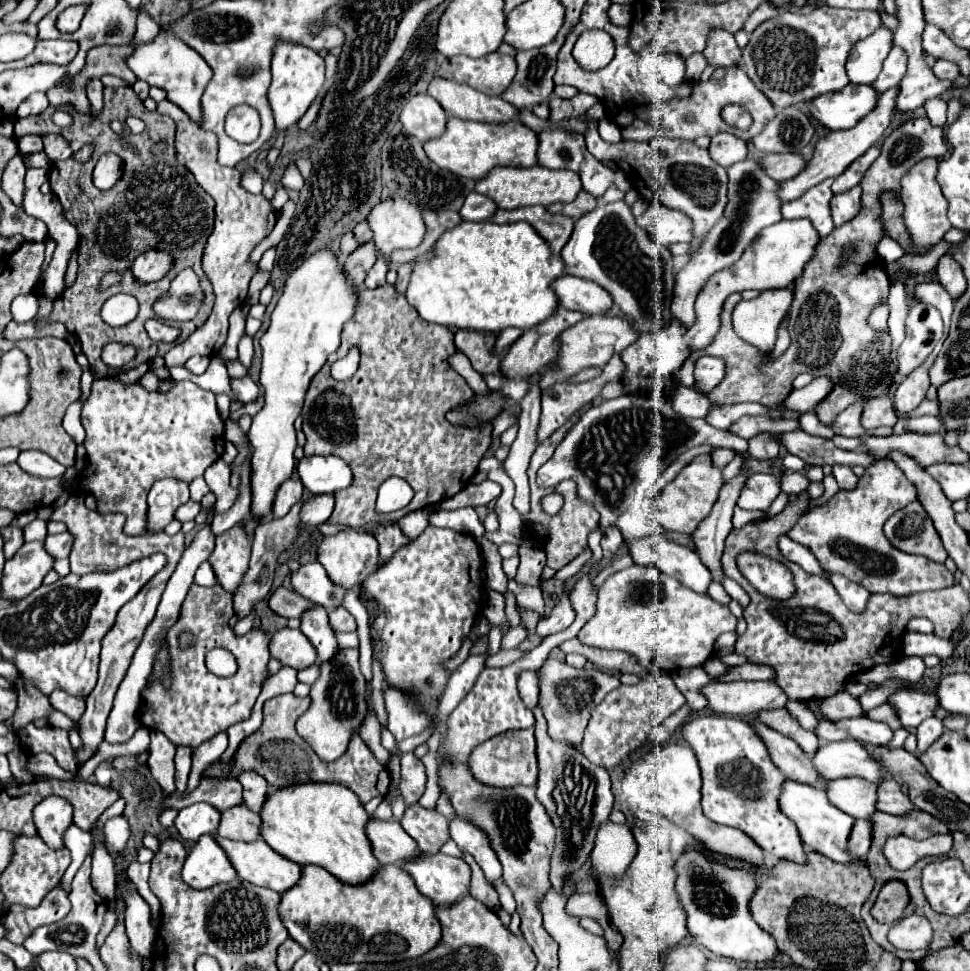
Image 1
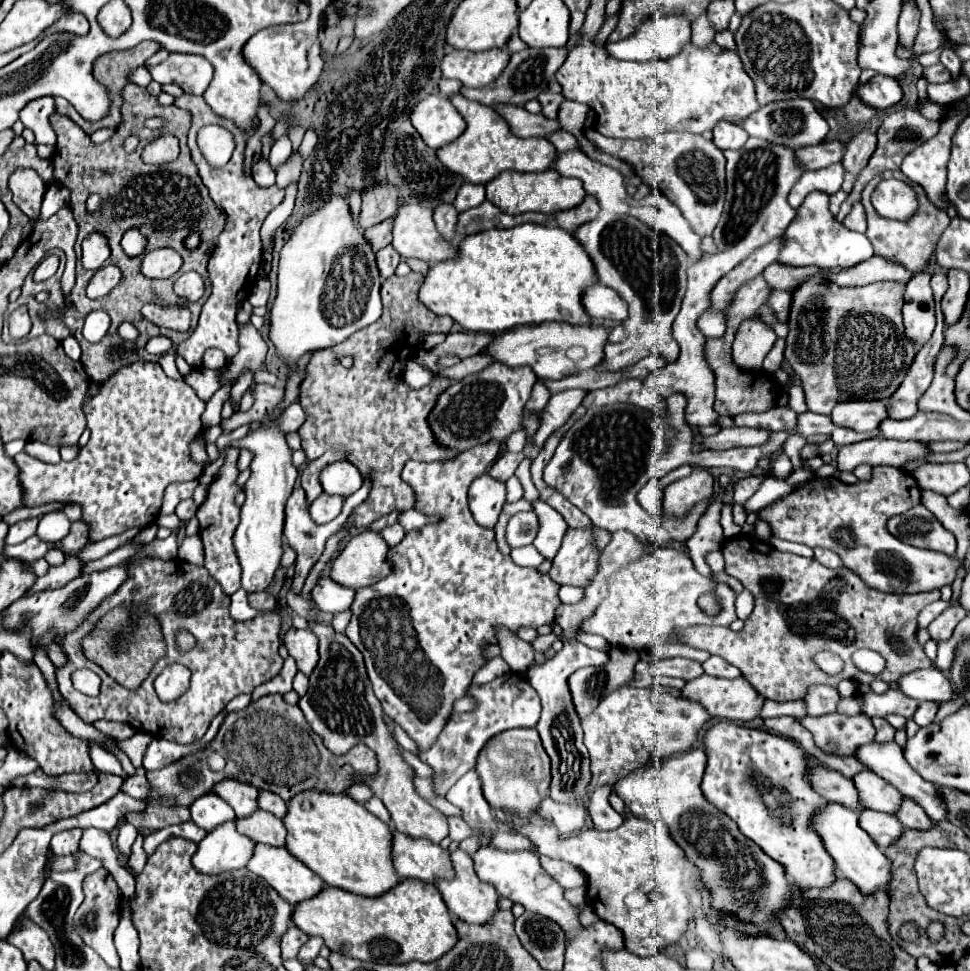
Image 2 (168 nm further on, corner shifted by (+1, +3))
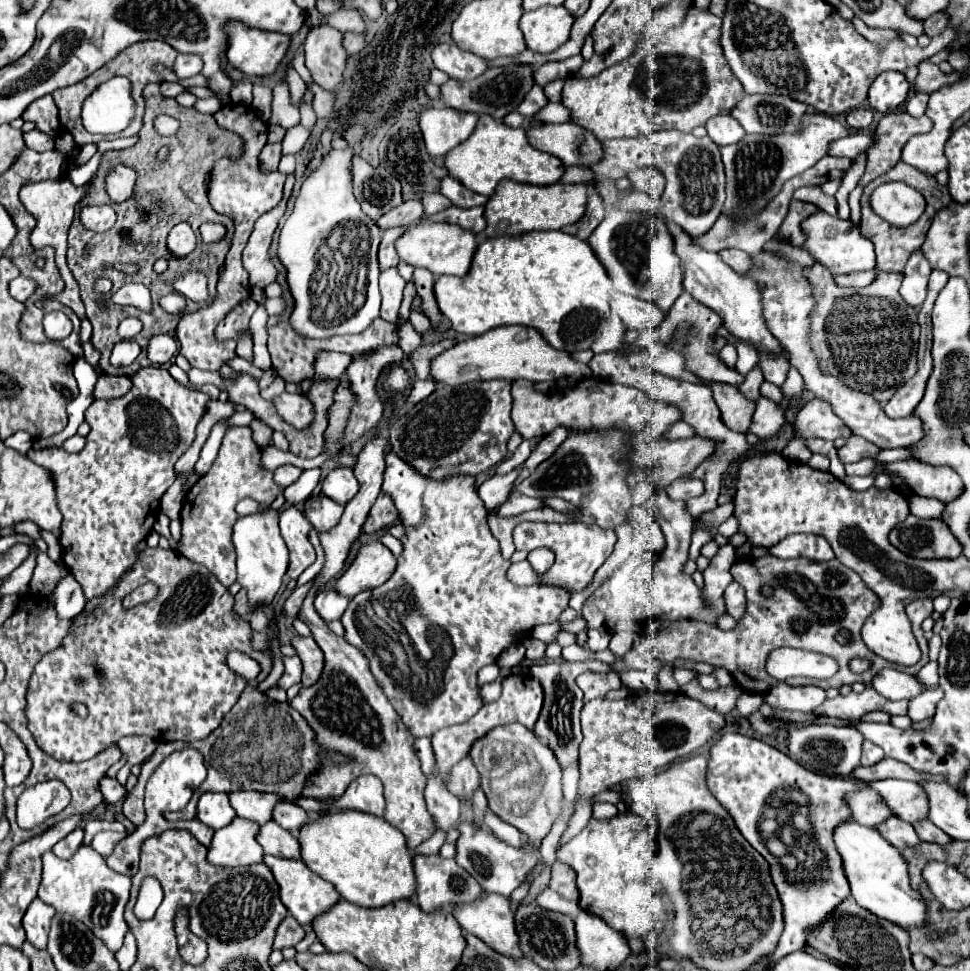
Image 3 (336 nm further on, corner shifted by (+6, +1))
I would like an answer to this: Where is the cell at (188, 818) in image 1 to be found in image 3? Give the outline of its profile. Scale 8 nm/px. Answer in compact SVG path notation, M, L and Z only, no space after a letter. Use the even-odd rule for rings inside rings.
M204 793L198 801L198 819L212 829L222 829L236 817L234 807L224 793Z

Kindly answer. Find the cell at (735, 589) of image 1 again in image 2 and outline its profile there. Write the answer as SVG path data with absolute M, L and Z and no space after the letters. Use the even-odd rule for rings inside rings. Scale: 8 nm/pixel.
M721 551L707 553L705 555L705 561L707 561L707 565L711 567L713 573L723 573L723 555L721 555Z

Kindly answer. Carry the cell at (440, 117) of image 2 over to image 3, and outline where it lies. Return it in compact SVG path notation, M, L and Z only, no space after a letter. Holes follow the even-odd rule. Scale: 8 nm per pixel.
M430 107L420 115L420 129L426 151L432 157L444 157L450 149L464 143L476 129L478 115L446 107Z

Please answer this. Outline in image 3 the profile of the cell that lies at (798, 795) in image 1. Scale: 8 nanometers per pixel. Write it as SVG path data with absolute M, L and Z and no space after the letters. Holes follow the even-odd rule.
M846 821L838 825L834 843L844 861L844 873L848 877L852 897L860 907L906 931L928 927L928 907L924 897L910 887L906 859L880 835L878 829L858 825L856 821Z

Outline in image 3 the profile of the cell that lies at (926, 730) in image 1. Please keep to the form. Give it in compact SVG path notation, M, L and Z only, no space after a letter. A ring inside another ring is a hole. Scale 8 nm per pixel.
M932 687L932 689L922 691L918 697L910 699L908 717L910 717L912 721L924 721L924 719L934 717L936 705L938 705L940 699L942 699L942 689L940 689L940 687Z

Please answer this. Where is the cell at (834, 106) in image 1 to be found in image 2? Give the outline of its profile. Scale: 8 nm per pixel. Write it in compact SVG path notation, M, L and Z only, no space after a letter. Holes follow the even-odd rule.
M875 75L871 81L857 85L855 93L859 95L859 99L873 107L873 109L887 109L895 103L899 103L903 91L897 83L897 79L887 77L887 75Z

